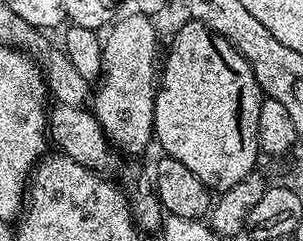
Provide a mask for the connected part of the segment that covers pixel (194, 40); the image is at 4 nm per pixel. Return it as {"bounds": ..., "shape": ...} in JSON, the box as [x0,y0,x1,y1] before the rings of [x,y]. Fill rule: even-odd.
{"bounds":[153,21,263,192],"shape":[[[196,21],[185,24],[173,35],[169,56],[164,56],[159,86],[153,100],[153,134],[168,158],[183,161],[199,181],[223,192],[254,174],[259,143],[256,138],[259,105],[263,92],[258,87],[247,61],[227,40]]]}

